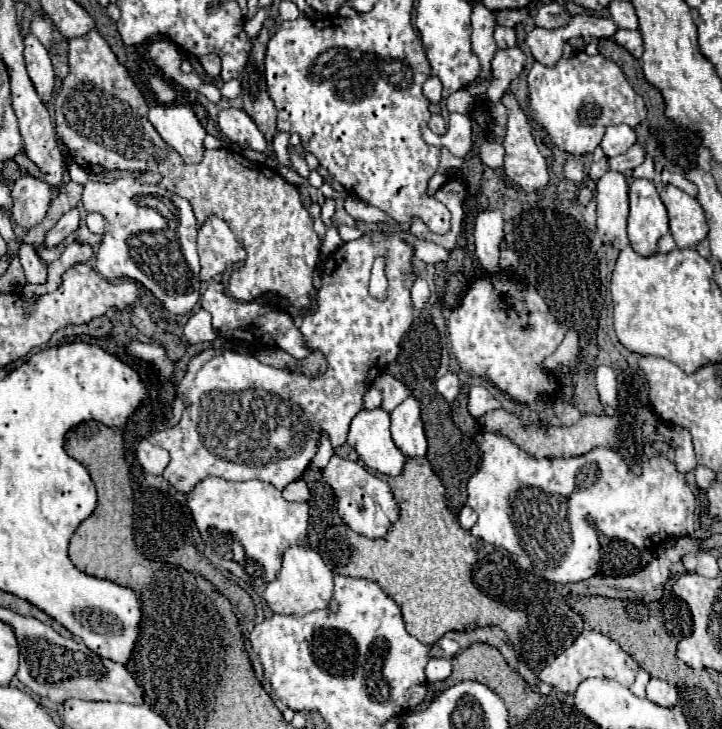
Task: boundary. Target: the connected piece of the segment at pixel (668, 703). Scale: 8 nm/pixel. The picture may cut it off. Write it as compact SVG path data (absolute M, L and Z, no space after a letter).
M650 679L648 689L646 689L646 697L660 707L676 707L676 703L678 703L676 687L662 681L662 679Z

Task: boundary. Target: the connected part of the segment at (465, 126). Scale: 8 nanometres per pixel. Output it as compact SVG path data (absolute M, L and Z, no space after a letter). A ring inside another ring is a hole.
M450 113L450 125L444 135L432 133L428 127L422 129L422 137L430 145L442 145L452 151L454 157L466 157L466 153L471 150L471 120L469 115L460 113Z

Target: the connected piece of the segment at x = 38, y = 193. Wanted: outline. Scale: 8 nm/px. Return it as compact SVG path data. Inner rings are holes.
M26 175L12 185L12 201L12 219L22 229L30 229L44 219L52 201L52 191L42 179Z

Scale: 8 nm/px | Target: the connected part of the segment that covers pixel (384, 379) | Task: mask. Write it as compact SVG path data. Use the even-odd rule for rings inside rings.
M388 373L378 375L374 379L372 387L376 387L382 393L382 405L380 405L380 409L384 409L386 413L390 413L396 405L400 405L410 395L406 385L402 381L398 381L396 377L388 375Z

